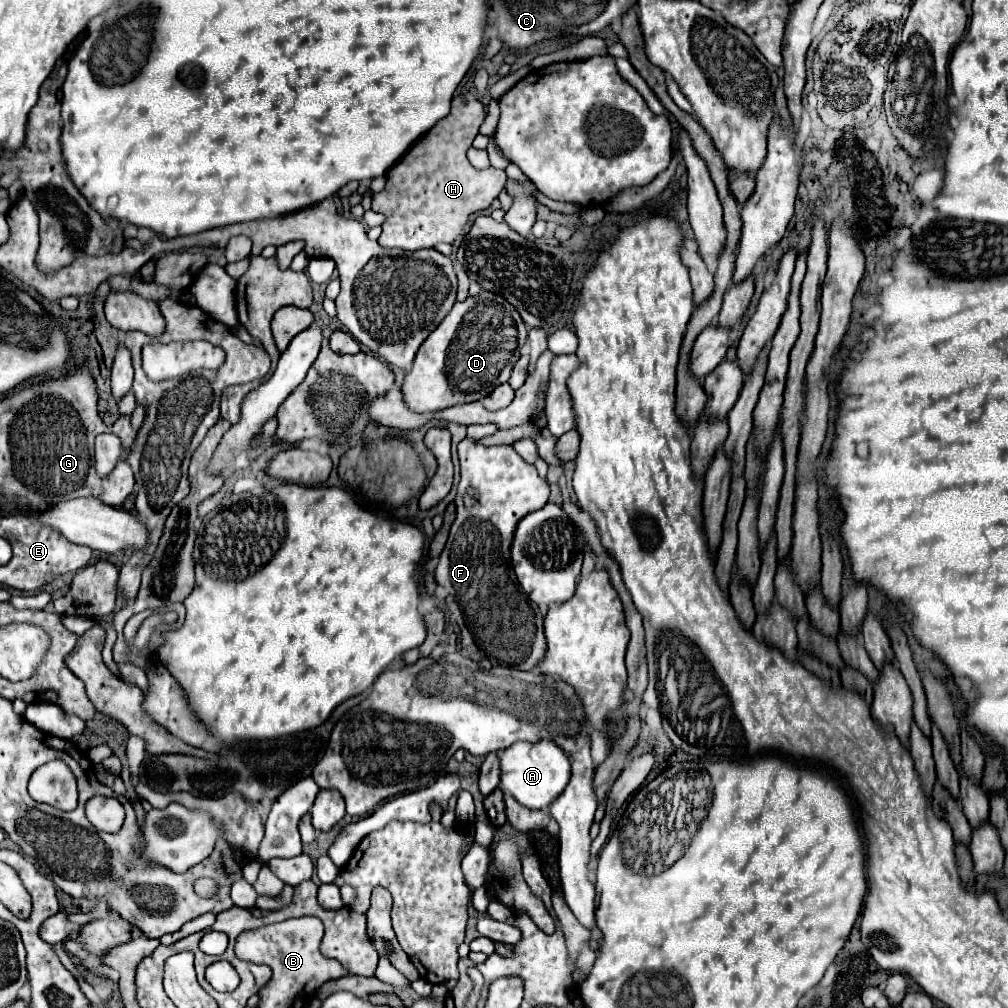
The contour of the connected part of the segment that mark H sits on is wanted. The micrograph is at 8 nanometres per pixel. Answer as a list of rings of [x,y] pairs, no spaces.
[[[459,94],[451,102],[451,112],[439,120],[411,150],[387,172],[385,190],[373,194],[371,210],[387,216],[379,244],[383,248],[419,250],[437,242],[453,244],[467,224],[469,214],[487,210],[505,186],[505,170],[477,170],[467,160],[467,150],[479,134],[485,106],[473,94]]]

